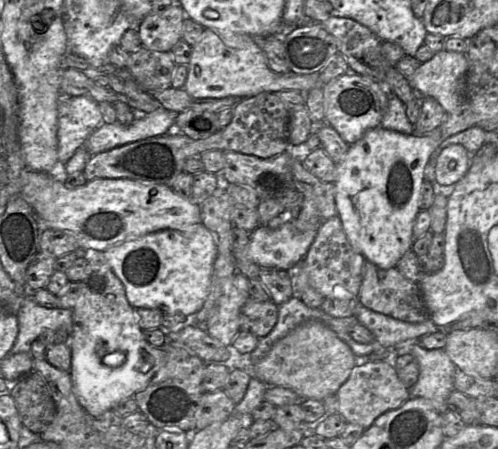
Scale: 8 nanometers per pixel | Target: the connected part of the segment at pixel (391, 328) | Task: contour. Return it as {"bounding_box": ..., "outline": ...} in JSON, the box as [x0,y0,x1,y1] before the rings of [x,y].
{"bounding_box":[337,300,444,358],"outline":[[[359,300],[353,316],[373,335],[371,343],[362,344],[354,341],[348,333],[337,334],[351,348],[357,358],[393,347],[410,339],[420,341],[427,334],[444,332],[444,327],[436,325],[430,318],[420,323],[404,322],[372,311],[361,305]]]}

